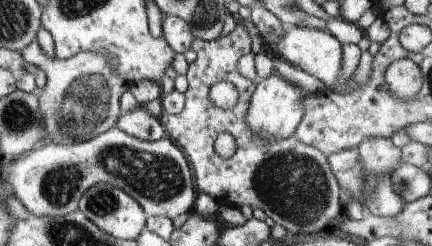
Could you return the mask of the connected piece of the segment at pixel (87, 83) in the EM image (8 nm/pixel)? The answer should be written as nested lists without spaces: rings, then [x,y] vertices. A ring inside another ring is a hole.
[[[35,39],[33,40],[33,42],[31,42],[31,44],[29,44],[29,46],[26,46],[25,48],[23,48],[20,54],[21,56],[23,56],[23,60],[25,60],[26,64],[31,64],[39,68],[39,70],[41,70],[44,73],[46,78],[45,86],[43,87],[43,89],[41,89],[37,93],[39,98],[39,112],[41,112],[41,118],[43,118],[42,126],[45,128],[46,132],[49,133],[49,136],[47,136],[46,140],[43,141],[42,143],[48,143],[49,141],[50,142],[65,142],[66,145],[71,145],[72,144],[71,138],[80,136],[80,140],[82,141],[81,136],[84,136],[86,138],[95,137],[95,136],[98,136],[99,134],[104,134],[105,132],[107,132],[107,130],[111,130],[111,128],[116,127],[117,120],[120,120],[122,116],[121,104],[119,104],[119,100],[121,100],[121,96],[123,96],[125,92],[127,92],[128,90],[131,90],[131,84],[127,82],[127,80],[123,80],[123,76],[121,76],[121,74],[117,72],[116,62],[112,62],[112,59],[109,58],[109,56],[107,56],[107,52],[88,51],[88,52],[81,52],[80,54],[77,54],[77,56],[73,56],[72,58],[68,58],[65,60],[56,59],[56,58],[51,59],[47,57],[47,54],[45,54],[45,52],[43,52],[41,48],[39,48],[39,44],[37,44],[37,40]]]

